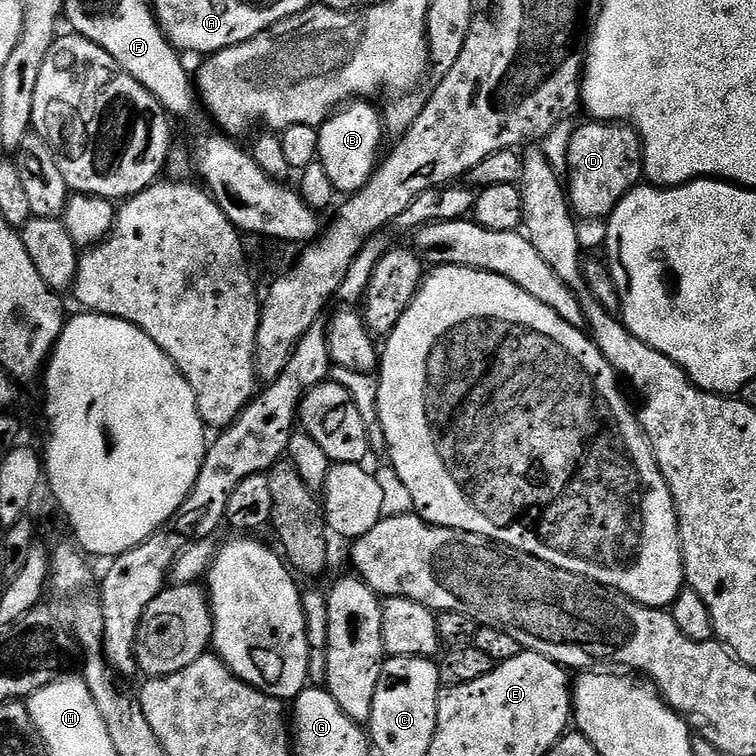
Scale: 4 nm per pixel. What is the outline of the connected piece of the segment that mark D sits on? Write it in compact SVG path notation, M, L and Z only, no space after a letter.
M592 120L576 126L570 138L566 191L569 205L577 217L603 220L618 202L641 183L644 176L644 144L640 134L630 124Z

